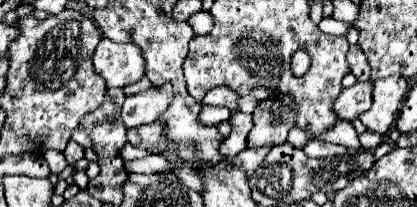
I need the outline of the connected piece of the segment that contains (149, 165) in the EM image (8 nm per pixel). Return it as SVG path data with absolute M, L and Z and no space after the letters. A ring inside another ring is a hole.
M145 156L139 160L127 162L129 172L163 172L169 170L169 164L163 156Z

